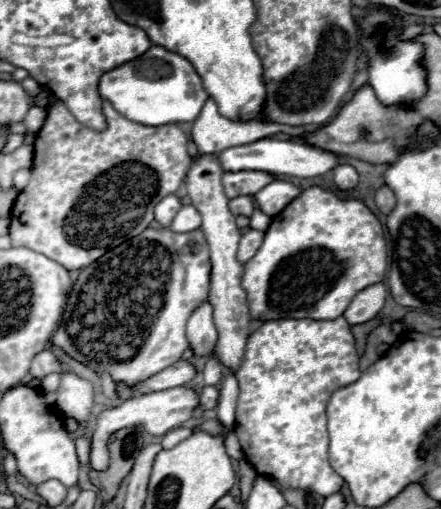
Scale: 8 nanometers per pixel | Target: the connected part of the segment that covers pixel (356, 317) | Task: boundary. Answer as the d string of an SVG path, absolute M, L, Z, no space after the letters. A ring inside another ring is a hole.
M381 282L371 284L355 294L355 298L351 300L351 304L343 316L347 318L349 324L363 324L379 314L379 310L385 304L385 298L387 298L385 284L381 284Z

